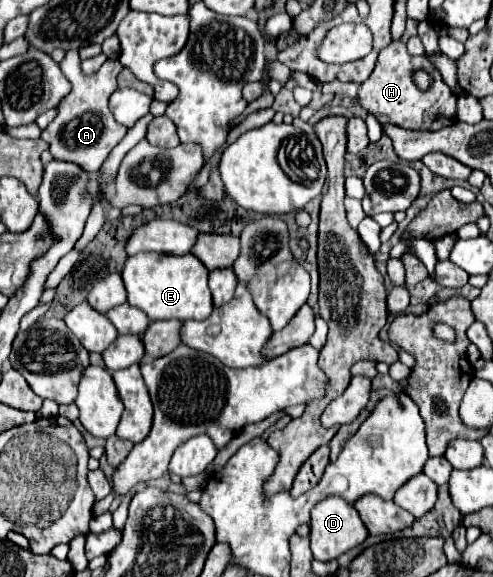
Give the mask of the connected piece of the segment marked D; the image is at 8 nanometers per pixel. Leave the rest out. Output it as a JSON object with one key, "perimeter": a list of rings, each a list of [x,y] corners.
{"perimeter":[[[328,496],[326,500],[318,502],[312,508],[312,522],[310,522],[310,550],[314,560],[334,560],[340,554],[344,554],[346,550],[362,544],[368,536],[366,526],[362,524],[356,508],[350,502],[344,502],[338,496]]]}

